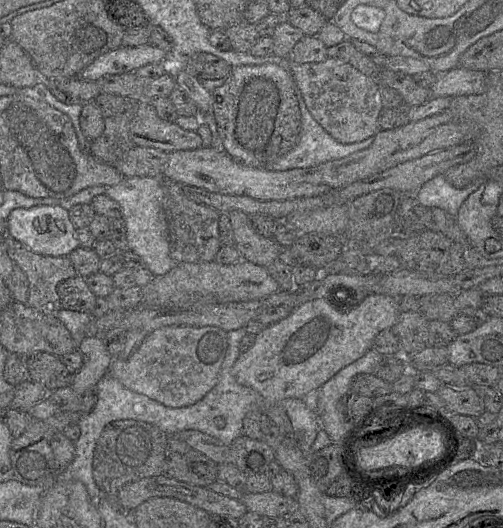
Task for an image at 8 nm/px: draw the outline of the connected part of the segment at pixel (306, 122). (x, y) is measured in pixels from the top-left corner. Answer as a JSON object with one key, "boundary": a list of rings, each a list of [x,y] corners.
{"boundary":[[[296,87],[295,93],[301,111],[301,131],[298,142],[289,152],[265,164],[265,169],[285,171],[314,167],[367,149],[374,142],[375,136],[352,144],[338,142],[313,118]]]}

